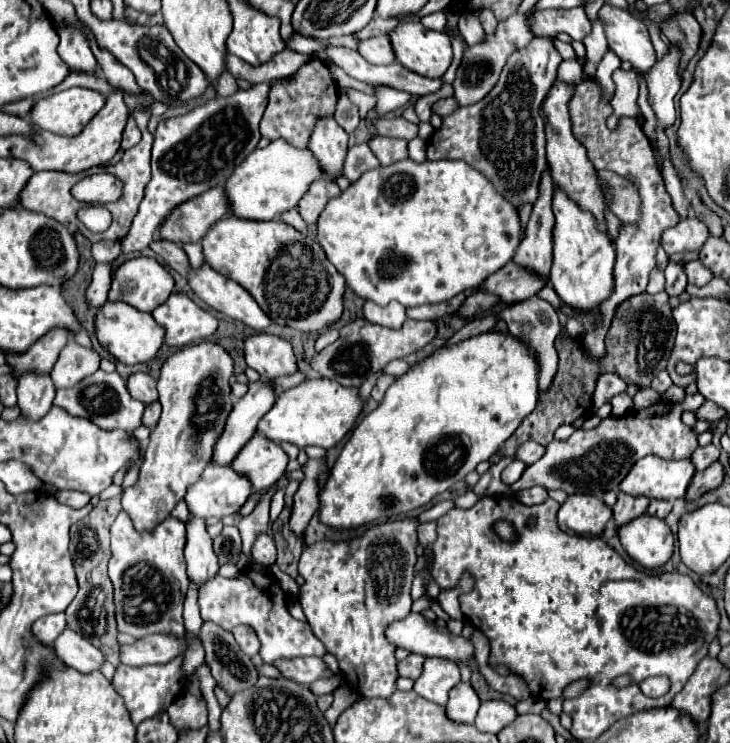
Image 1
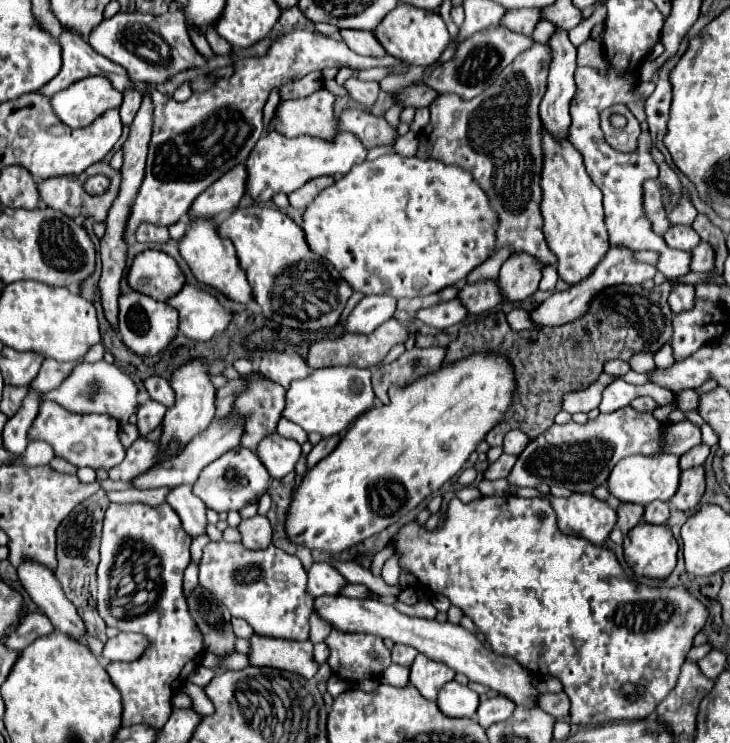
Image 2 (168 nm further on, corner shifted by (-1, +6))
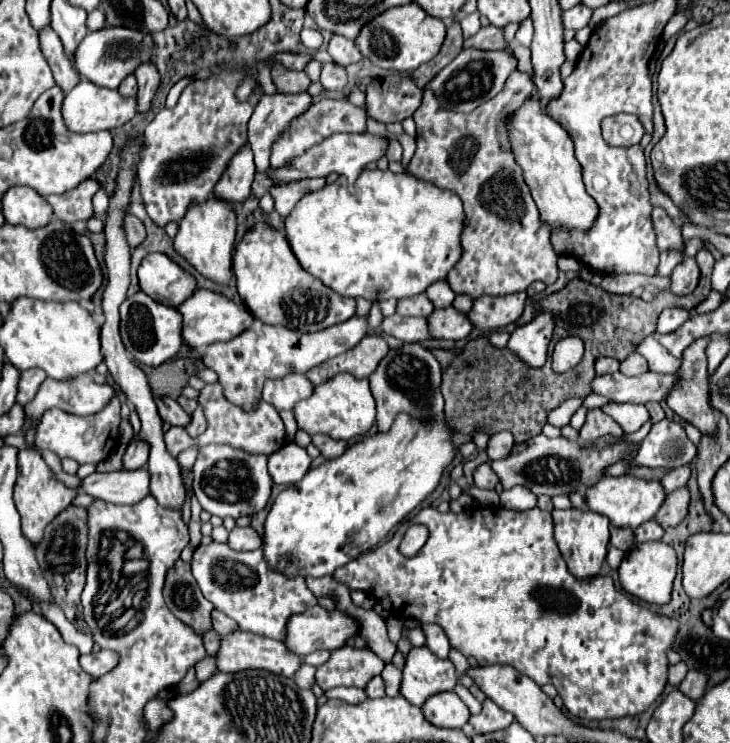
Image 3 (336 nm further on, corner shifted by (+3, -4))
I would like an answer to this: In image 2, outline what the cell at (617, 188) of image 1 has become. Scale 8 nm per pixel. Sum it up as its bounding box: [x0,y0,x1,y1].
[644,180,670,236]

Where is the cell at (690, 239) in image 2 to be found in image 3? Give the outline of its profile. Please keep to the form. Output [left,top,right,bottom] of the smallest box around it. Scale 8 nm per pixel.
[656,250,684,276]

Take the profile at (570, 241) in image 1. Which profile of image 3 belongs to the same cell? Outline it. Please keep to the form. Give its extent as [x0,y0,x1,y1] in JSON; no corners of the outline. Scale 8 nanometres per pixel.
[506,94,598,230]

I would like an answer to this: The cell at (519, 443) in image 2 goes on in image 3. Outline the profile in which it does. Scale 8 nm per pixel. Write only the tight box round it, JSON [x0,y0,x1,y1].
[486,432,514,460]

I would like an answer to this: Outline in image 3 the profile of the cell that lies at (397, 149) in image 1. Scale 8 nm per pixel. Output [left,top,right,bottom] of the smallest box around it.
[270,98,366,170]

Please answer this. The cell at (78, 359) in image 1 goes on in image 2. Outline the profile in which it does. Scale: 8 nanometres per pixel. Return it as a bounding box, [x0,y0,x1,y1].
[30,360,76,392]

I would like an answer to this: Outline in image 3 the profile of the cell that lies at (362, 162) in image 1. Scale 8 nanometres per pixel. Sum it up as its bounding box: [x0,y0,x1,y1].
[268,134,388,182]

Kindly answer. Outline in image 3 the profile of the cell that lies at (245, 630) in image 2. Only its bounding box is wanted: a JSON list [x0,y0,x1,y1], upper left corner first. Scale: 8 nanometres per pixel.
[212,610,238,634]

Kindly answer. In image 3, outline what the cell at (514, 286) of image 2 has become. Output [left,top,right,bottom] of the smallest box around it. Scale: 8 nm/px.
[468,292,526,330]

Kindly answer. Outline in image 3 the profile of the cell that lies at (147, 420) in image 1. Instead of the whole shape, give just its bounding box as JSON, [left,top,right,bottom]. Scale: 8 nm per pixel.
[122,440,148,470]

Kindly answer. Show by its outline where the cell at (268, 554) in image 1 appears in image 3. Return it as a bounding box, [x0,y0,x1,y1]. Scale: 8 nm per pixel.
[228,526,262,550]

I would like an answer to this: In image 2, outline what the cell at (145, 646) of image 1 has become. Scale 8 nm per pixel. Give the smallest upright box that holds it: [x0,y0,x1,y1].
[102,632,148,662]

